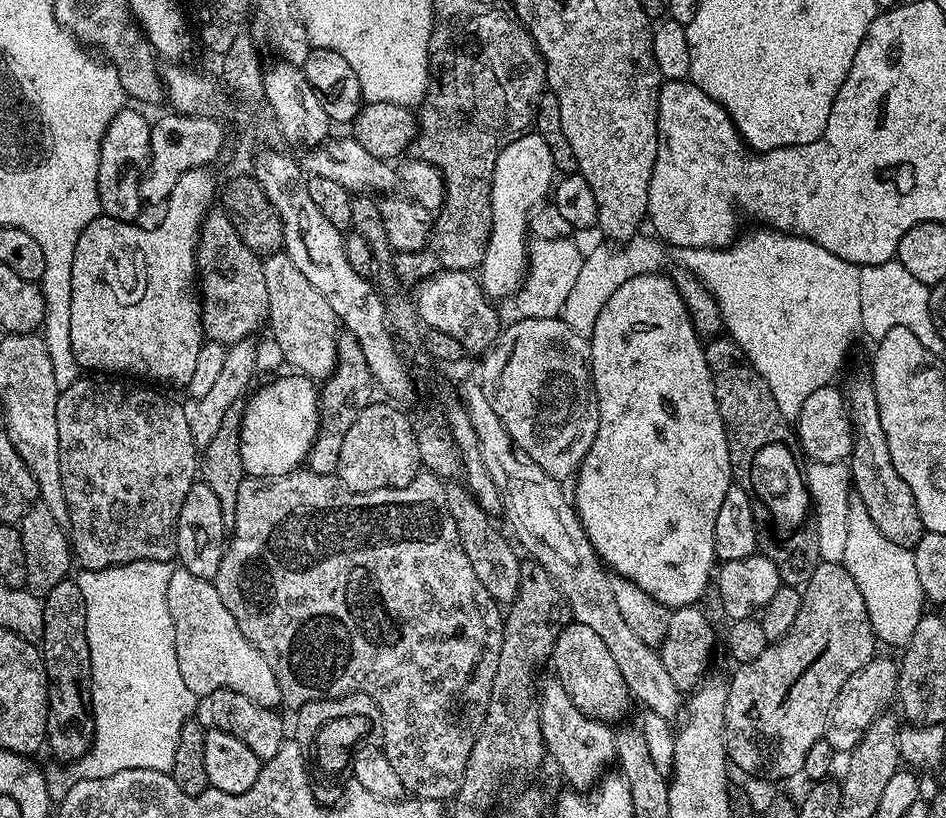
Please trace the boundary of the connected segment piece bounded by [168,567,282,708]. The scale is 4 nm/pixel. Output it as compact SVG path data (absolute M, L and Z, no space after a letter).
M177 567L170 578L168 605L174 622L178 670L182 670L182 682L198 698L229 688L267 708L281 703L278 678L274 678L270 662L245 638L234 614L222 606L215 583L194 578L185 568Z

